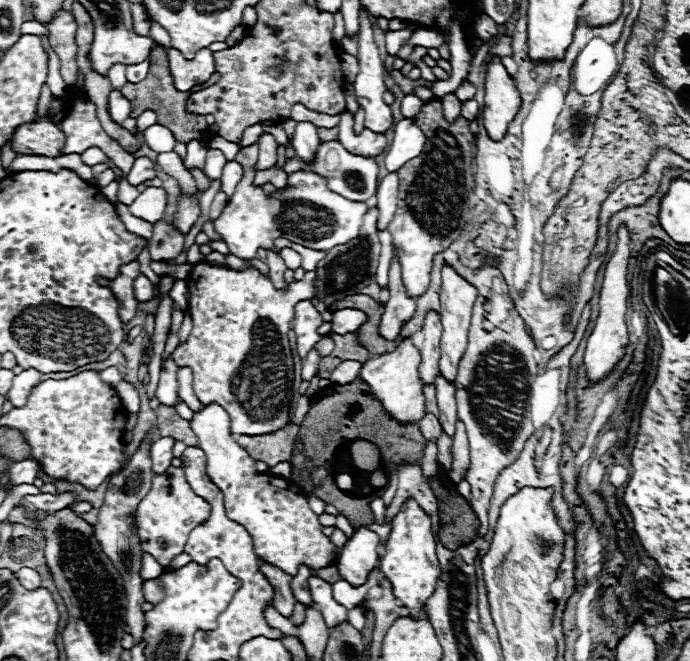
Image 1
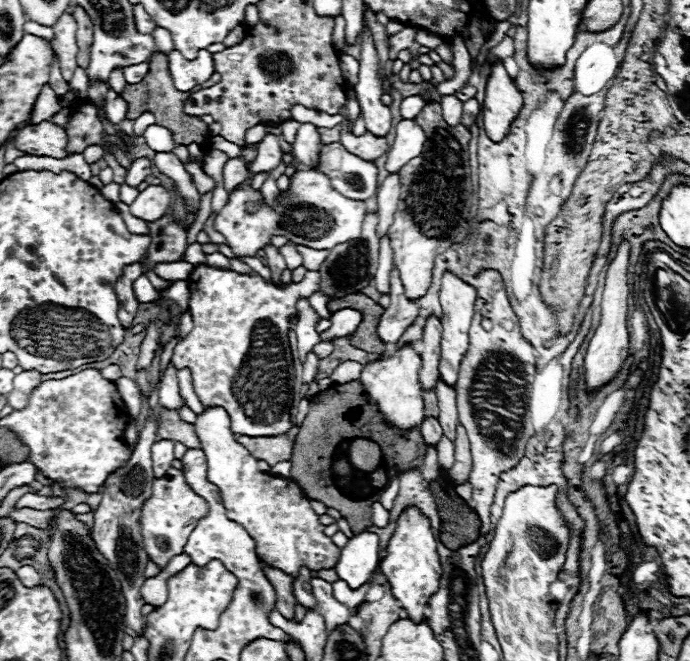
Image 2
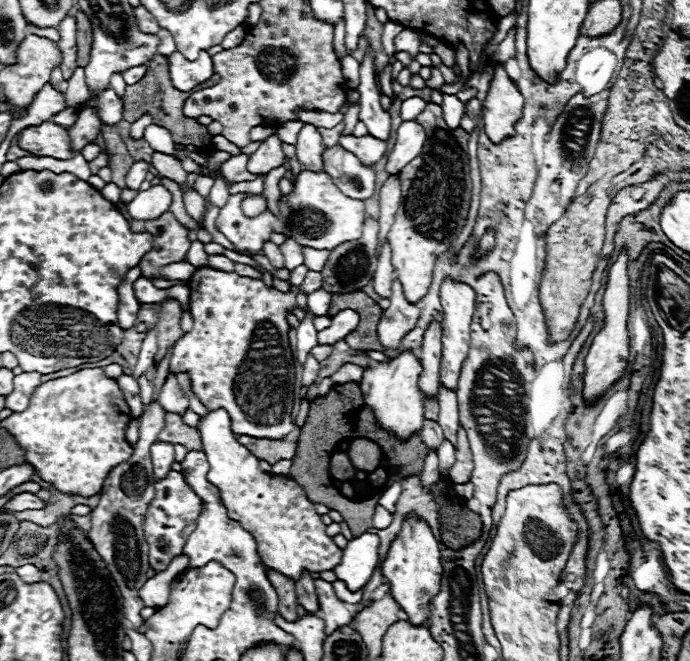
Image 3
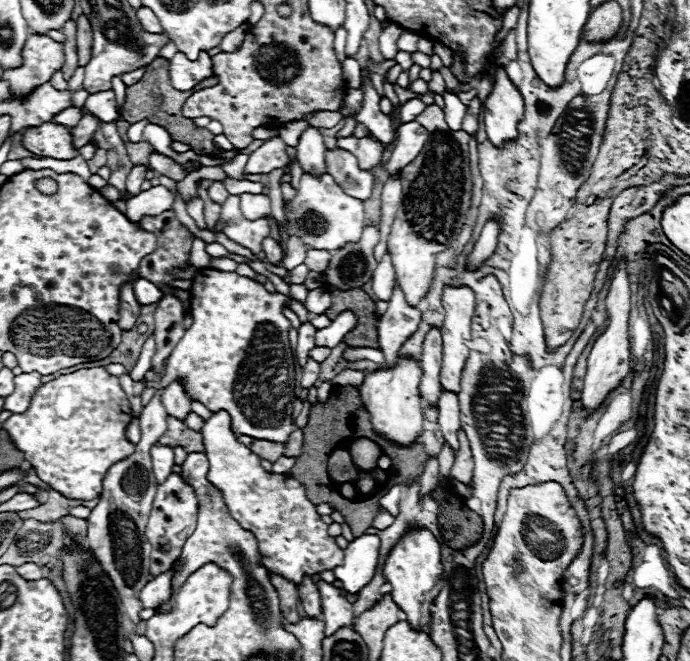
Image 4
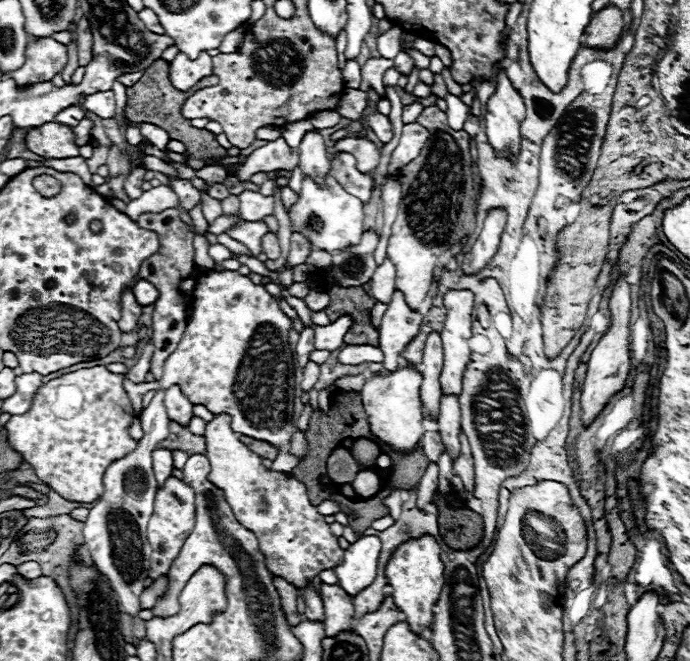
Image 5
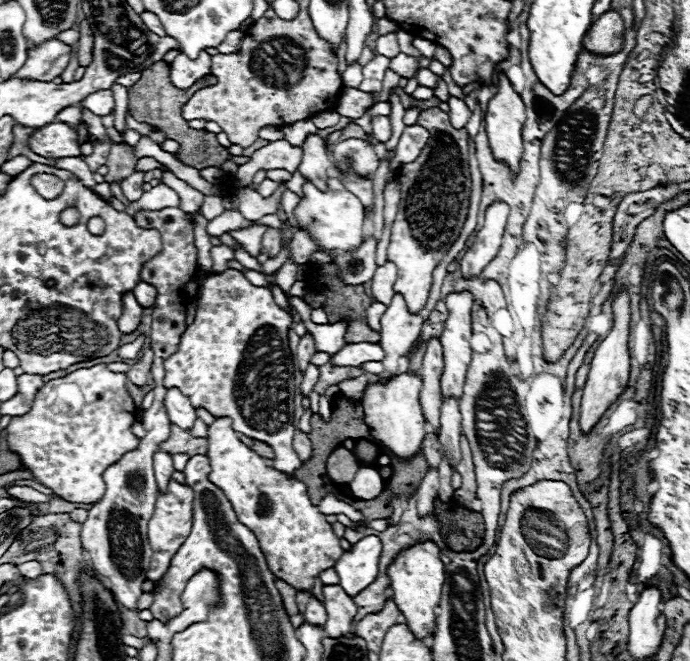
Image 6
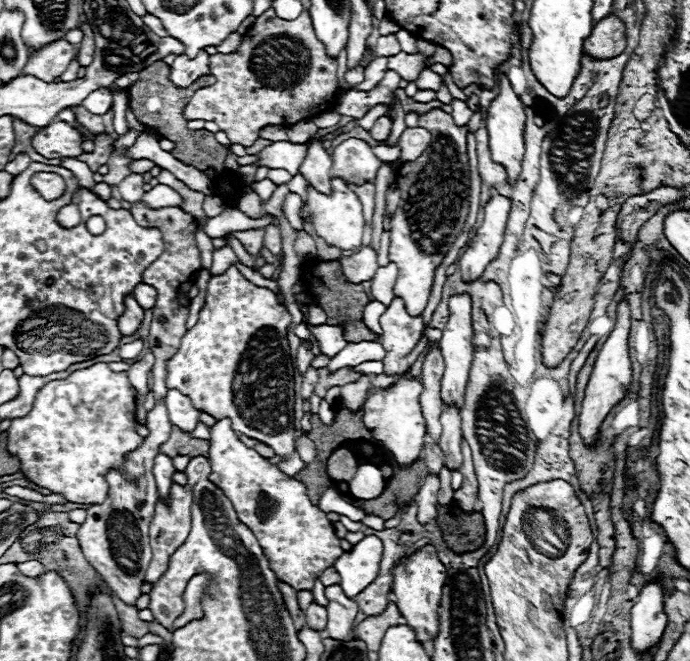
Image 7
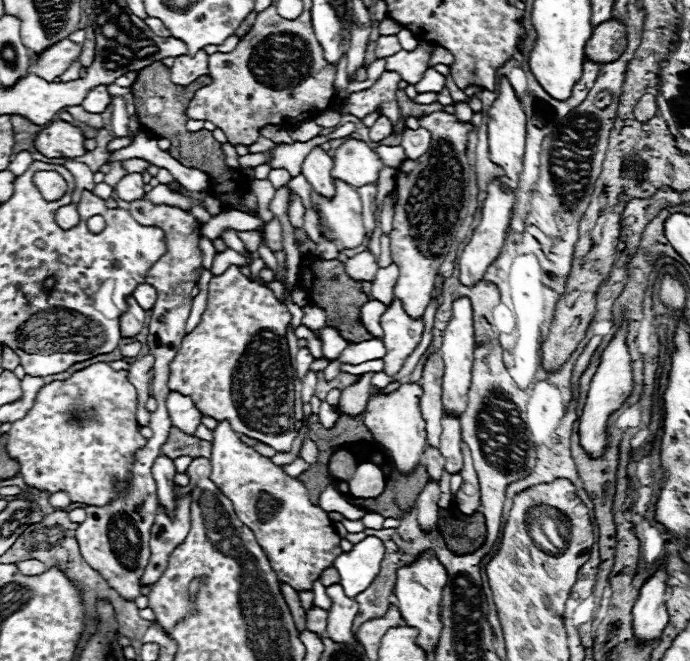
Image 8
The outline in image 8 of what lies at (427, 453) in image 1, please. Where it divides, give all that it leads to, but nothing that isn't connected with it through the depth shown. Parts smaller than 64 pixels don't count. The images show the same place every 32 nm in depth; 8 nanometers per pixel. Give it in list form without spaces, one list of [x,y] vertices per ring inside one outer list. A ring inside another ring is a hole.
[[[428,480],[426,486],[422,488],[420,496],[416,498],[416,510],[418,510],[418,524],[424,530],[430,530],[438,522],[438,482]]]

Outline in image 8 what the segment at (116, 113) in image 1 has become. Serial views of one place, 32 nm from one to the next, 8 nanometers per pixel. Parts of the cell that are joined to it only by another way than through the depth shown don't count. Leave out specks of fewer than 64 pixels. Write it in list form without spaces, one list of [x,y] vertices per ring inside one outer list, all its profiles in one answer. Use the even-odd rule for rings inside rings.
[[[98,86],[98,88],[94,88],[94,90],[88,92],[88,96],[82,100],[80,106],[82,106],[86,112],[102,114],[102,112],[108,108],[110,102],[112,102],[112,96],[110,96],[108,88],[106,88],[106,86]]]

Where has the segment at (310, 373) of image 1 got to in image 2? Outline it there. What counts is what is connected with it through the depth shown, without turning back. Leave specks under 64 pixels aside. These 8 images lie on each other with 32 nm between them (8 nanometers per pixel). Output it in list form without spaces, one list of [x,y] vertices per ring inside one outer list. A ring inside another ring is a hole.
[[[310,352],[310,354],[306,356],[306,360],[304,360],[304,370],[302,370],[302,382],[310,384],[310,382],[316,378],[316,374],[318,374],[318,362],[320,362],[320,358],[318,358],[314,352]]]

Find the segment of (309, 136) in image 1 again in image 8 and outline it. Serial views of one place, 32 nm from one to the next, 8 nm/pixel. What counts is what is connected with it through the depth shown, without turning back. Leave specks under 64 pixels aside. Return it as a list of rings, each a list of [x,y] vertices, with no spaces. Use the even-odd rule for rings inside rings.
[[[316,146],[302,162],[300,170],[318,194],[332,198],[334,196],[334,178],[330,176],[332,166],[334,166],[332,158],[320,146]]]

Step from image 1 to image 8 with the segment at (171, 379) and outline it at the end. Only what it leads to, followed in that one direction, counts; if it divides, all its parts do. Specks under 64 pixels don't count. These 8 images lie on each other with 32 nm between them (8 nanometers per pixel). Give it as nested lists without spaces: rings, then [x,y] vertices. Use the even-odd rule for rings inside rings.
[[[170,390],[168,394],[168,412],[172,416],[172,424],[188,434],[194,434],[202,416],[188,396],[182,396],[174,390]]]

